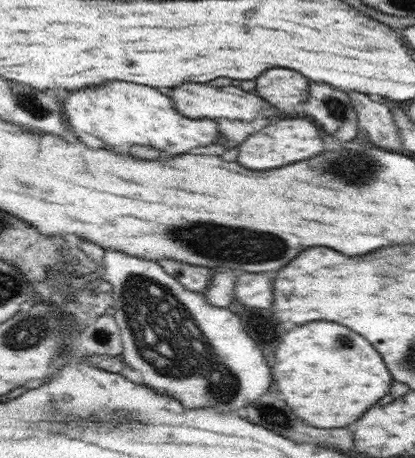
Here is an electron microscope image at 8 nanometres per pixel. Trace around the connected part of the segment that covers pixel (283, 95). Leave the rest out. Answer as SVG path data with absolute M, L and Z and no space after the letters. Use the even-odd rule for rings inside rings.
M268 69L256 79L258 95L280 111L292 111L308 99L308 81L292 69Z

